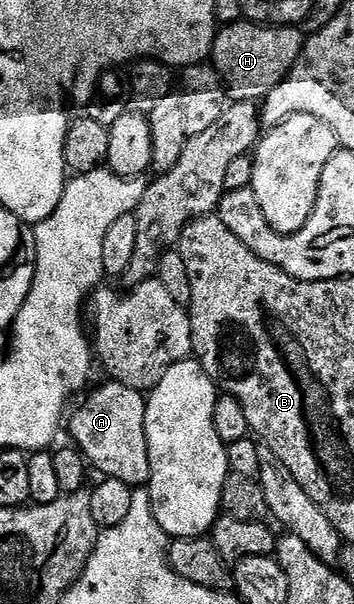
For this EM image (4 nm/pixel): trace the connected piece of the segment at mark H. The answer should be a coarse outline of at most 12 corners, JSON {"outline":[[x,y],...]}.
{"outline":[[292,24],[221,25],[210,58],[229,95],[267,99],[304,51]]}

